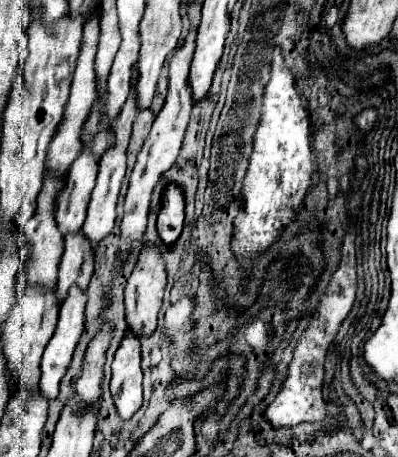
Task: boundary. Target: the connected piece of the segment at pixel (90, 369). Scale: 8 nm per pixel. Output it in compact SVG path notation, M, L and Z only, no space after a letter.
M104 323L100 333L88 343L86 359L82 363L82 373L76 381L76 393L86 401L98 401L100 397L100 383L102 383L102 367L104 367L104 353L110 345L112 327Z

